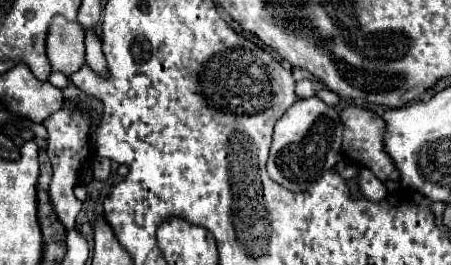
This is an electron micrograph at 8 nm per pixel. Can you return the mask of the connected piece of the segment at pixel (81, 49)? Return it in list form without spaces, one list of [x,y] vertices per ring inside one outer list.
[[[55,16],[47,36],[47,58],[53,70],[71,76],[85,62],[85,32],[79,22],[69,22],[63,16]]]

